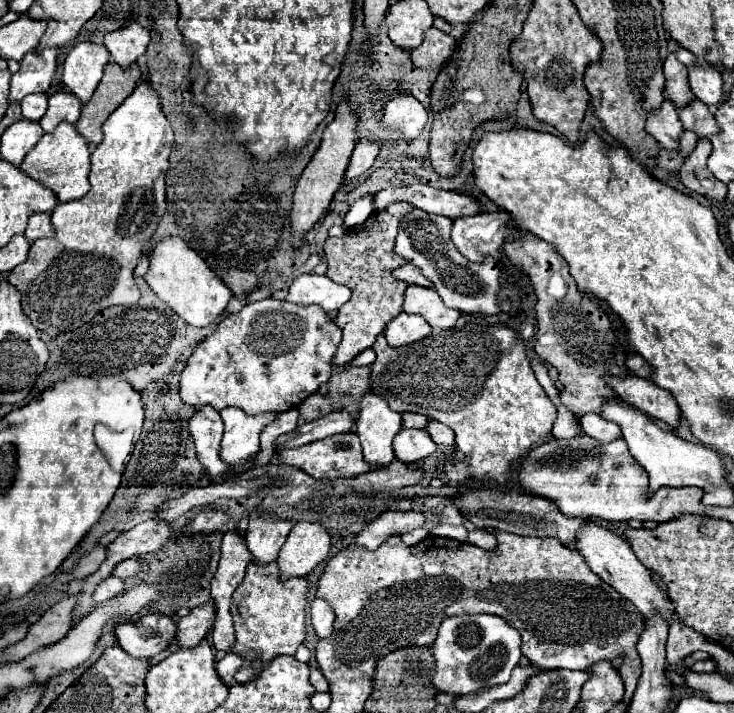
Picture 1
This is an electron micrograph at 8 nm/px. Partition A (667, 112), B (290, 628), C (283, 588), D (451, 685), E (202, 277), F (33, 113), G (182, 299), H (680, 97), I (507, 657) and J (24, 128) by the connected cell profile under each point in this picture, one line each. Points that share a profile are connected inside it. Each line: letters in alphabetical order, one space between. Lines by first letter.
A
B C
D I
E G
F
H
J

